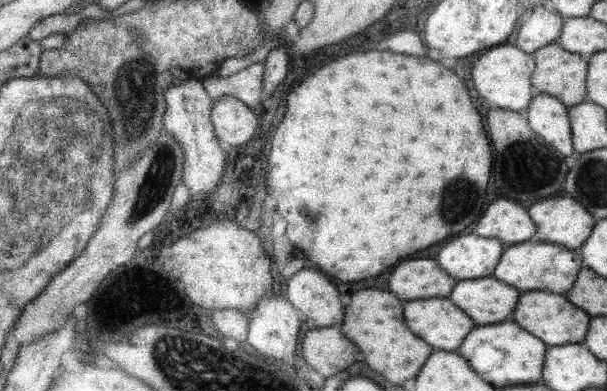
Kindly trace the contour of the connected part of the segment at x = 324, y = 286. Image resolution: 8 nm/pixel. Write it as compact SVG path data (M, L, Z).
M302 268L286 282L286 298L302 318L310 318L316 327L342 322L342 304L336 286L324 274Z

